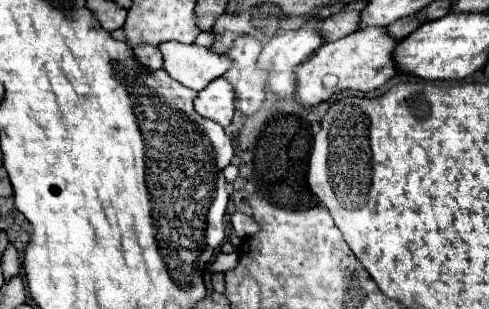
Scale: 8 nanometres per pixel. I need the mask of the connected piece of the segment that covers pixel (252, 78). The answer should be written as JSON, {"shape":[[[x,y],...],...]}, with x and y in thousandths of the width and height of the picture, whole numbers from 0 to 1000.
{"shape":[[[515,113],[487,120],[466,165],[479,210],[458,236],[458,249],[479,275],[483,353],[499,372],[519,372],[540,327],[548,230],[528,210],[532,165],[536,126]]]}

